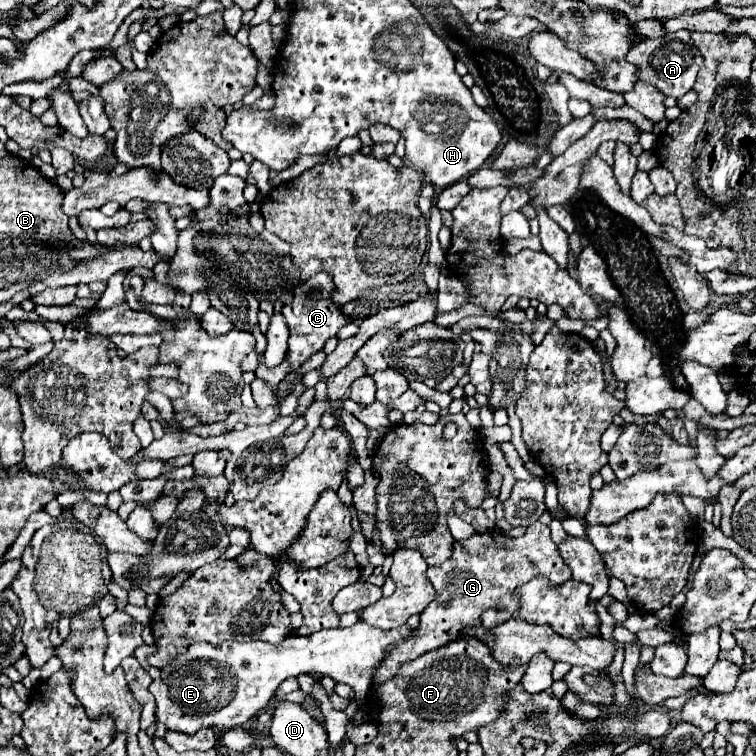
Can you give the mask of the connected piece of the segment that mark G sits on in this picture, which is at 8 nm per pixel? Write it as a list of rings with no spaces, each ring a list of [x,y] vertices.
[[[536,522],[526,528],[526,534],[520,538],[508,538],[500,534],[500,548],[494,548],[494,534],[474,534],[468,540],[460,540],[454,544],[452,558],[440,566],[428,568],[428,580],[436,590],[436,598],[422,612],[420,626],[412,632],[408,640],[396,644],[396,648],[388,650],[388,656],[380,662],[380,668],[372,672],[372,684],[382,684],[392,680],[404,662],[416,660],[424,652],[434,648],[442,648],[444,644],[458,640],[464,628],[472,628],[472,624],[482,622],[482,612],[488,608],[506,610],[510,614],[520,610],[520,600],[516,600],[514,592],[528,580],[536,576],[548,578],[552,584],[564,584],[572,578],[570,568],[564,564],[558,546],[550,538],[550,528]]]

